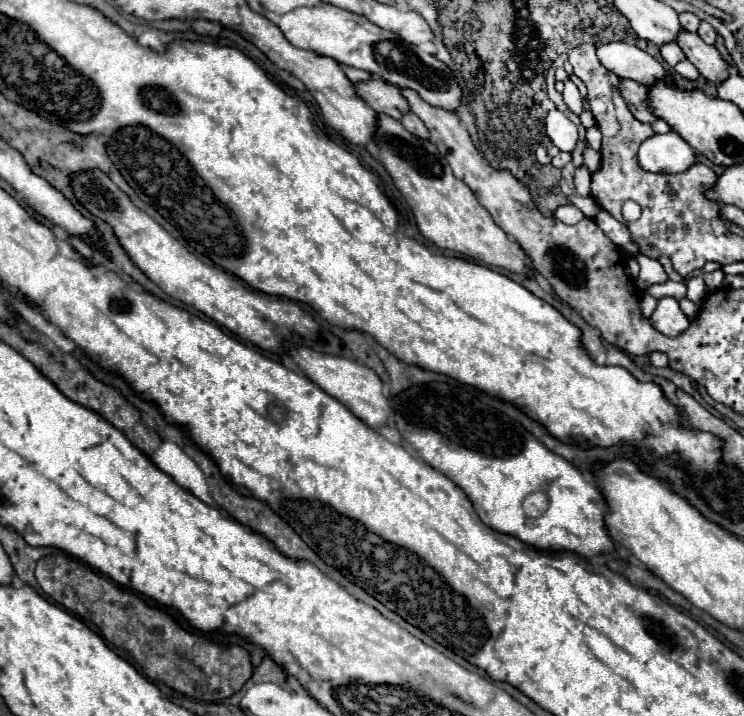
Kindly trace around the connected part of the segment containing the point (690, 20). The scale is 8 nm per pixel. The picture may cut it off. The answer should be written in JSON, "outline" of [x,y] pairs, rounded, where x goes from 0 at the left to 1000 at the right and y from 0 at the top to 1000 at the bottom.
{"outline":[[[914,18],[914,35],[922,41],[922,43],[935,43],[938,35],[941,35],[941,27],[933,21],[933,18]]]}

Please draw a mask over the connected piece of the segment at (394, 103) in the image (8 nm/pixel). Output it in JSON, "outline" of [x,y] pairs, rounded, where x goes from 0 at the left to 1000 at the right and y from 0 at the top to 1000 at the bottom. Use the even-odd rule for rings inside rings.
{"outline":[[[495,110],[476,116],[478,133],[484,133],[505,158],[519,158],[530,166],[538,166],[548,155],[546,138],[538,133],[538,127],[519,116],[516,110]]]}

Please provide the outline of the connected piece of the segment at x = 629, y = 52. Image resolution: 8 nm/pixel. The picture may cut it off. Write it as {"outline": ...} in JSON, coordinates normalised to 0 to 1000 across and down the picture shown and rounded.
{"outline":[[[839,57],[801,60],[801,80],[831,108],[844,108],[866,119],[874,119],[879,110],[901,113],[898,99],[879,80]]]}

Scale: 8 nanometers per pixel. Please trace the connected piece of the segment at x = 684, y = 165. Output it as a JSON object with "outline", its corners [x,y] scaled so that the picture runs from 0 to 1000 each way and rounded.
{"outline":[[[895,186],[863,197],[855,222],[866,239],[914,242],[935,228],[935,214],[914,189]]]}

